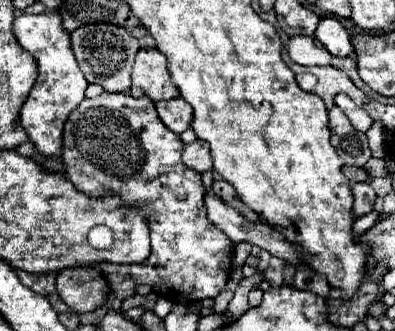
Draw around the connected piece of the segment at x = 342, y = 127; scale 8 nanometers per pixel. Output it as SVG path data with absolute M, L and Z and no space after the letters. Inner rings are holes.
M338 106L330 110L328 128L332 132L332 146L336 148L336 154L344 160L348 166L364 166L372 154L368 148L368 138L364 132L354 130L346 114Z

